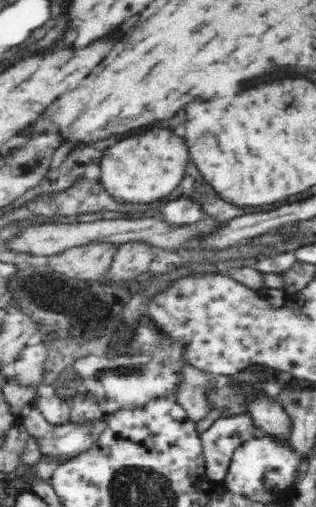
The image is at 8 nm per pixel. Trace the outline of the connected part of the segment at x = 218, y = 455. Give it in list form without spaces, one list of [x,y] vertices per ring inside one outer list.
[[[249,415],[221,416],[199,437],[208,478],[222,482],[235,447],[253,437],[253,424]]]

